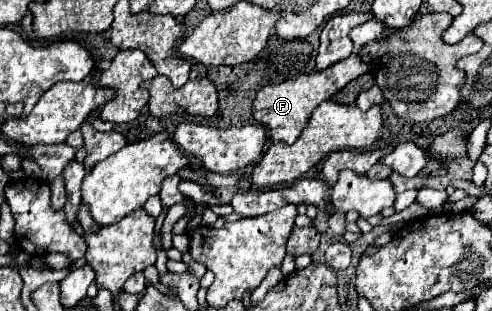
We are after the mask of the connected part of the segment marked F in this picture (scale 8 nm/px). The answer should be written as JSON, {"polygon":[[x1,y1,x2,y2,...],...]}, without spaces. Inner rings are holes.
{"polygon":[[352,54,348,60,340,60,340,62,336,62,334,66,330,66,330,68,326,68,322,72,302,74,296,80,286,80,282,84,268,84,268,86,260,88,258,94,256,94,254,118,256,118,256,122,260,122,262,126,268,128,270,142,294,144,298,140,298,136,302,134,304,126,308,124,308,118,310,118,312,110,320,102,330,100,336,92,340,92,354,78,362,76,368,68,370,68,370,64,364,64,358,58,358,54]]}

